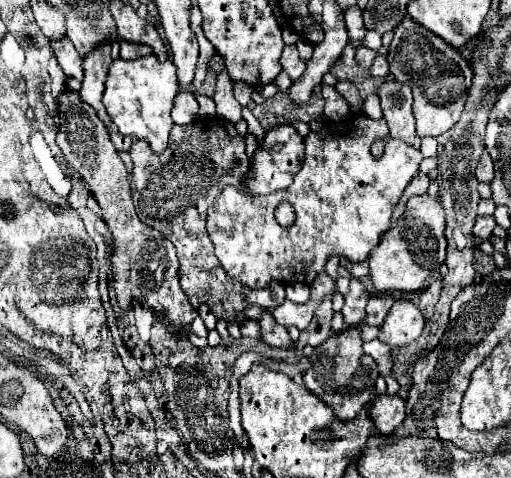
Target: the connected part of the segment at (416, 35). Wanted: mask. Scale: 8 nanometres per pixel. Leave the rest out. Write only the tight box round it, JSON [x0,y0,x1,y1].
[387,16,473,136]

